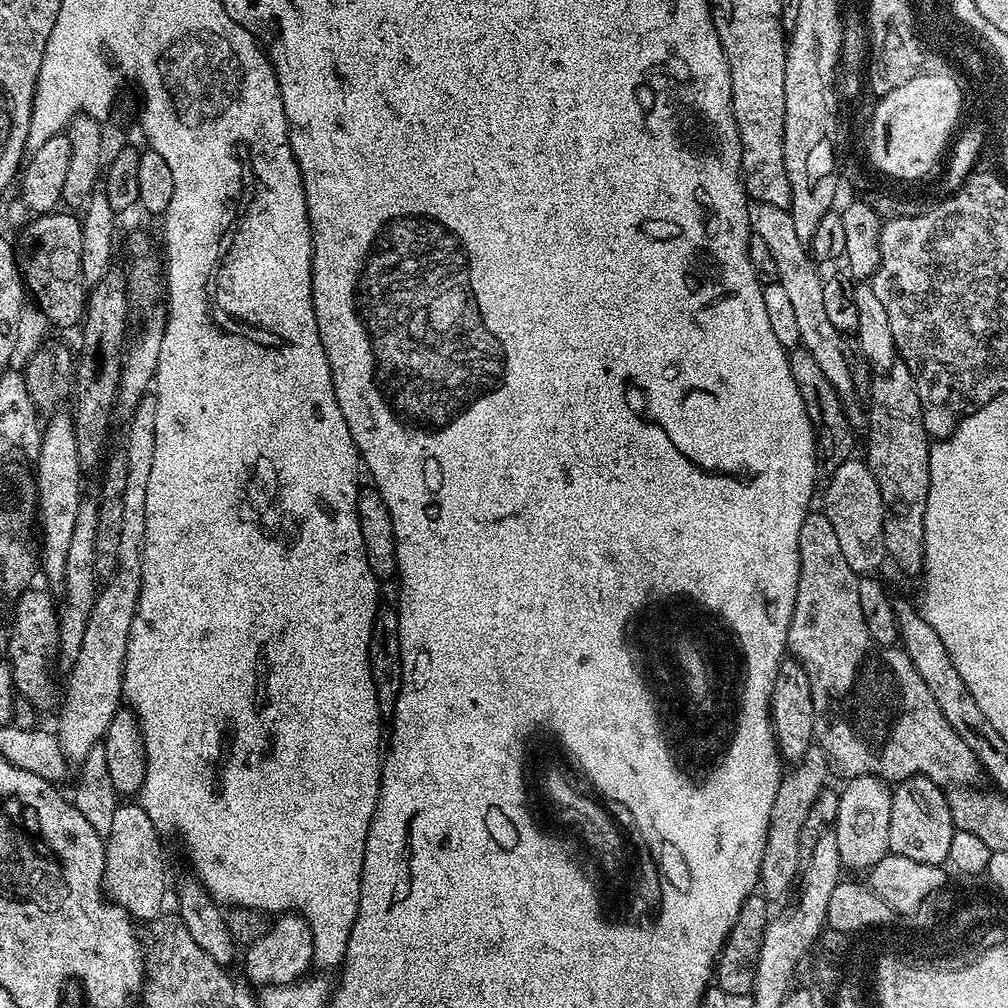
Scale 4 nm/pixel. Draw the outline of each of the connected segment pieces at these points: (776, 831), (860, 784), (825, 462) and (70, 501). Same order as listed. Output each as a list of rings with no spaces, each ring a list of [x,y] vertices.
[[[817,746],[808,748],[804,757],[795,761],[793,768],[796,769],[793,770],[789,780],[788,777],[781,779],[778,794],[774,794],[774,806],[770,810],[768,841],[760,867],[759,882],[763,895],[769,898],[784,896],[791,884],[793,887],[802,866],[802,859],[799,856],[799,834],[802,831],[803,822],[810,813],[814,800],[826,788],[829,783],[827,780],[830,779],[826,754]]]
[[[878,776],[856,777],[843,786],[845,788],[839,793],[840,801],[834,821],[838,854],[845,869],[867,870],[889,855],[892,788]]]
[[[803,346],[789,351],[790,374],[794,374],[794,382],[798,386],[798,394],[802,394],[802,402],[806,405],[806,414],[812,423],[816,435],[816,471],[827,478],[842,466],[842,462],[853,459],[856,448],[856,436],[848,415],[844,412],[844,402],[830,384],[826,374],[822,374],[818,362],[811,356],[810,350]]]
[[[71,415],[56,416],[42,428],[40,455],[35,457],[34,496],[38,501],[38,524],[44,535],[44,545],[38,548],[38,564],[50,583],[59,585],[66,574],[66,550],[70,550],[70,538],[74,535],[74,521],[78,518],[78,506],[82,499],[78,458],[78,446],[74,442],[74,426]]]

